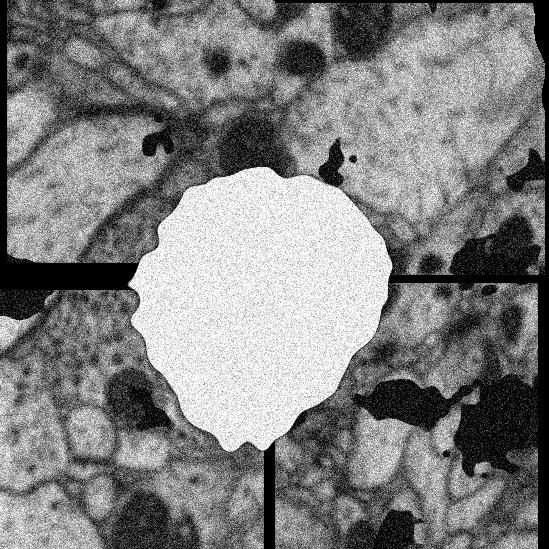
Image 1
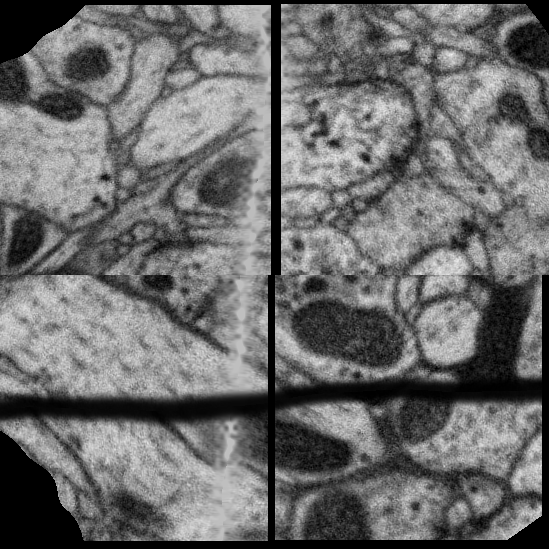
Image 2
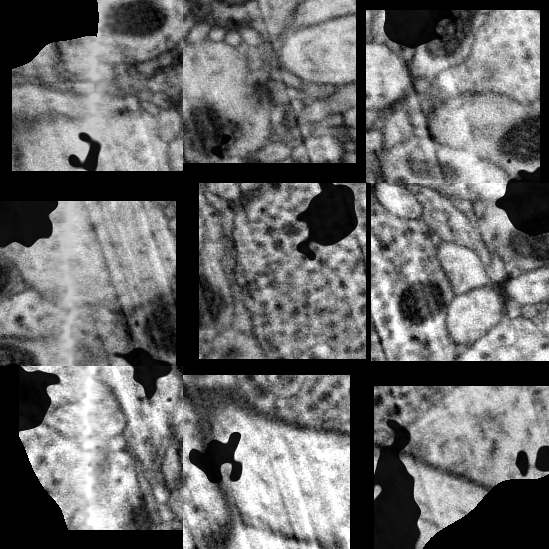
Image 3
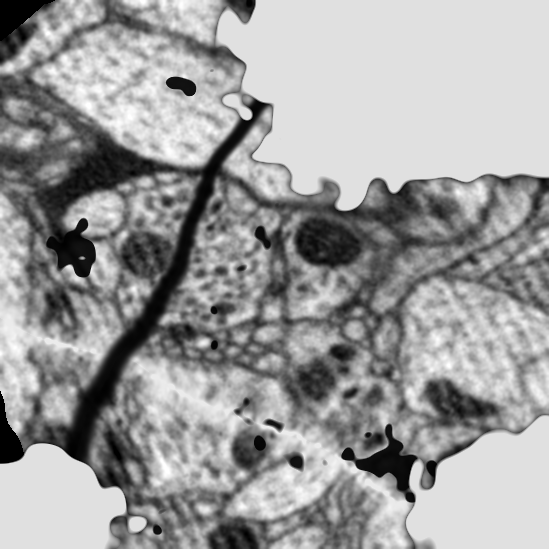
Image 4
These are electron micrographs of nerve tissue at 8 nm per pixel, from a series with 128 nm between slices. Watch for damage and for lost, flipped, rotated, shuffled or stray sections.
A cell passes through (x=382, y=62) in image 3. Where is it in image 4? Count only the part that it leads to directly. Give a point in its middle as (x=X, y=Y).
(x=282, y=491)

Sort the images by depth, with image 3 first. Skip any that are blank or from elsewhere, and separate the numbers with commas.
3, 1, 4, 2

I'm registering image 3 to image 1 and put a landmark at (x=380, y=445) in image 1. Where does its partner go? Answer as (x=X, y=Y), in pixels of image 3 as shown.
(x=346, y=41)

